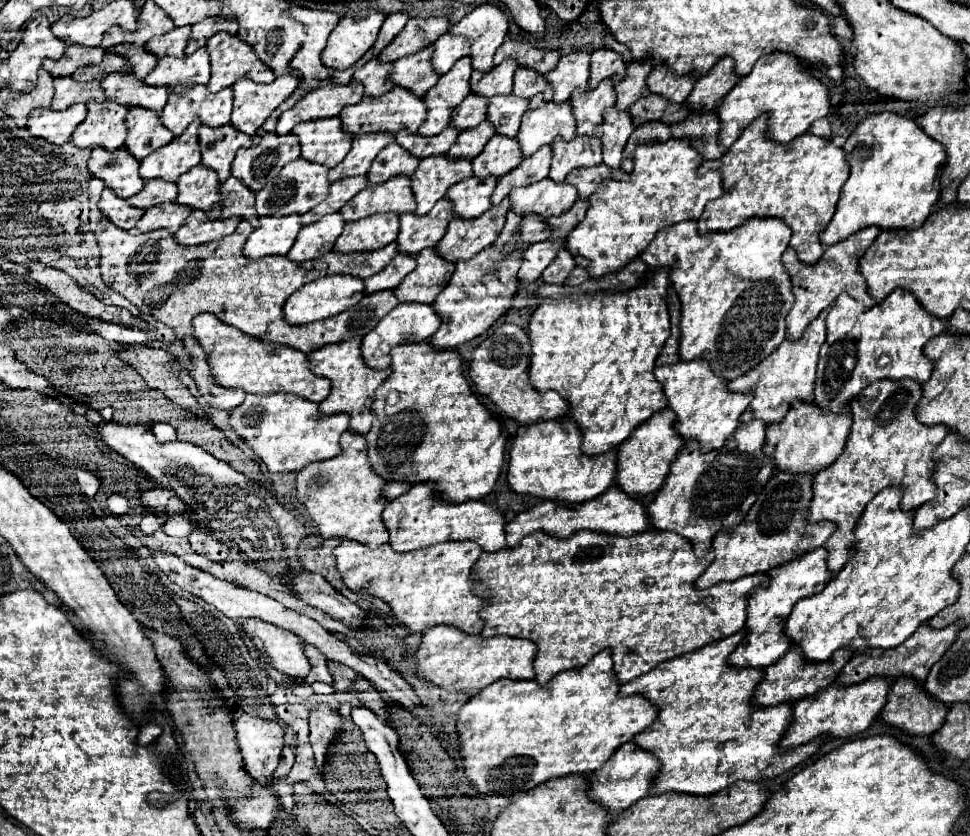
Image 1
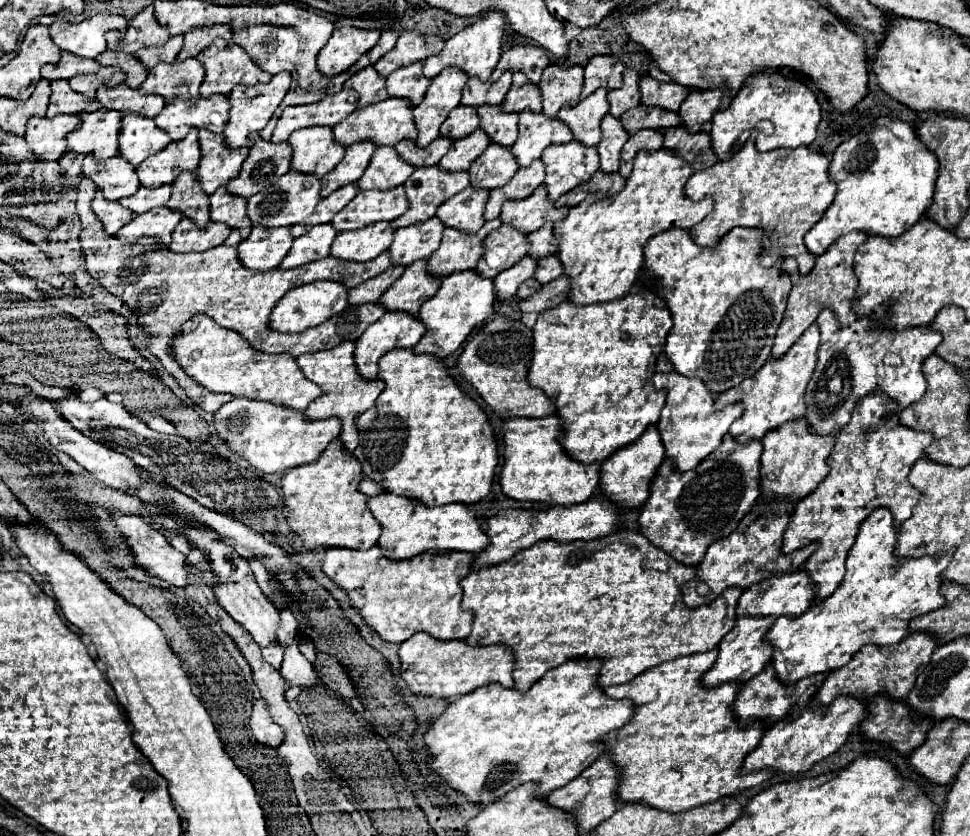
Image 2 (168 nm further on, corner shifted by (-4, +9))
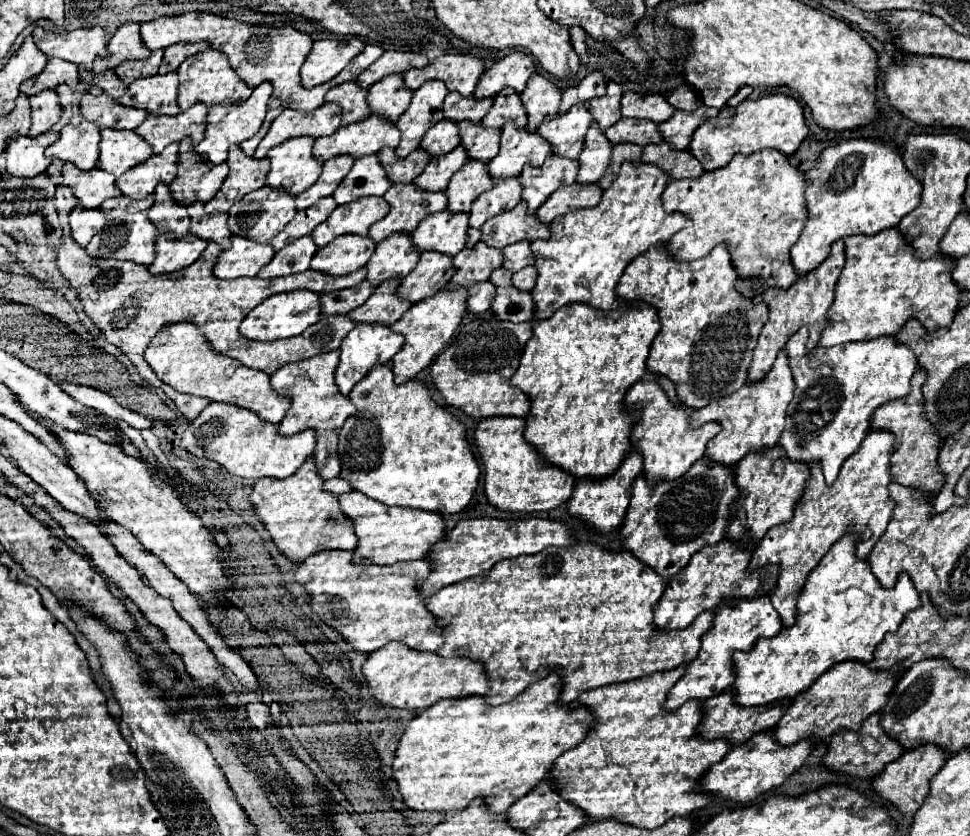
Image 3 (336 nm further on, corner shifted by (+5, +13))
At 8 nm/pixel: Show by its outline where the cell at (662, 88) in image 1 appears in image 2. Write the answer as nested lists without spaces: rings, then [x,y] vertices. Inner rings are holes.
[[[646,75],[640,81],[640,93],[642,93],[644,105],[662,107],[662,109],[668,109],[668,111],[678,111],[680,103],[688,95],[688,89],[682,87],[682,85],[658,81],[658,79]]]

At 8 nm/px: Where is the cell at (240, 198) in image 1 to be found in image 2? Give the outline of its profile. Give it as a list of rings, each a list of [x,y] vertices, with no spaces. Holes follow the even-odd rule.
[[[218,187],[216,193],[210,195],[210,203],[210,219],[240,229],[242,239],[246,239],[246,235],[252,231],[252,221],[248,219],[248,199],[228,193],[226,187]]]

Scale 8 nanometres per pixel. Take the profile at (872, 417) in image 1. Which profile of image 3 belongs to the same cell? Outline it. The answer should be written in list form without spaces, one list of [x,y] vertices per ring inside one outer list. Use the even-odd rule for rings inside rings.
[[[871,431],[859,449],[843,463],[835,483],[831,487],[825,485],[823,473],[819,463],[811,465],[811,477],[803,491],[803,499],[797,501],[795,515],[791,523],[783,523],[783,527],[773,527],[767,531],[767,535],[757,543],[749,569],[755,571],[763,565],[779,565],[779,587],[775,585],[771,589],[771,603],[781,615],[783,627],[791,627],[795,621],[795,599],[799,591],[803,589],[803,583],[807,581],[807,575],[813,571],[813,567],[819,565],[819,561],[827,555],[827,551],[847,533],[861,533],[865,527],[871,531],[871,537],[867,541],[857,543],[857,559],[867,559],[877,539],[883,535],[891,513],[893,513],[893,501],[889,501],[887,485],[891,483],[889,473],[889,453],[895,439],[891,439],[891,433],[887,431]]]

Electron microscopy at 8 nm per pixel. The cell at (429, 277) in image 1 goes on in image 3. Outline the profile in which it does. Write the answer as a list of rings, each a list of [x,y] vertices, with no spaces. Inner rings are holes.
[[[395,279],[381,283],[363,303],[363,307],[357,307],[349,313],[349,319],[369,325],[393,325],[411,307],[411,303],[403,303],[403,299],[397,297],[397,285],[399,283],[395,283]]]

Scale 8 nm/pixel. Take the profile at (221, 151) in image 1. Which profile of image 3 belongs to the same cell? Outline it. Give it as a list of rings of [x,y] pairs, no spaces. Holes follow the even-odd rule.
[[[187,153],[187,159],[179,159],[179,169],[169,185],[173,199],[179,205],[191,205],[191,203],[207,203],[215,197],[219,191],[223,179],[227,177],[227,163],[203,163],[195,153]]]

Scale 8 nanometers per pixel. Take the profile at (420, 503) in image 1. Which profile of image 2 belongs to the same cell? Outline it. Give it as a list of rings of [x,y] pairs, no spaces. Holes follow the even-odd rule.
[[[382,493],[376,497],[370,497],[368,501],[370,511],[382,525],[382,535],[378,539],[378,545],[388,549],[388,557],[392,559],[408,559],[412,555],[424,553],[424,551],[472,551],[482,553],[484,547],[488,547],[488,535],[484,533],[478,517],[466,503],[448,503],[442,507],[424,507],[418,499],[402,497],[394,493]]]

